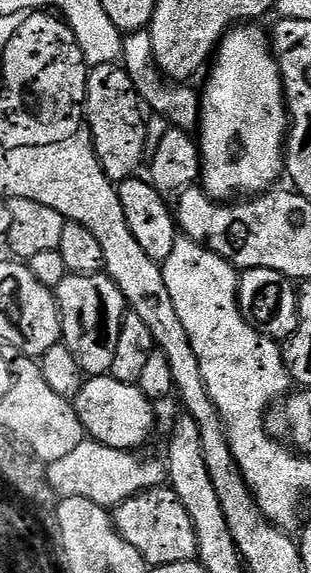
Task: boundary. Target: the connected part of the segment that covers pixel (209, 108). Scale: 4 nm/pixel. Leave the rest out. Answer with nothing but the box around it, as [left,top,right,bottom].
[198,22,288,202]

